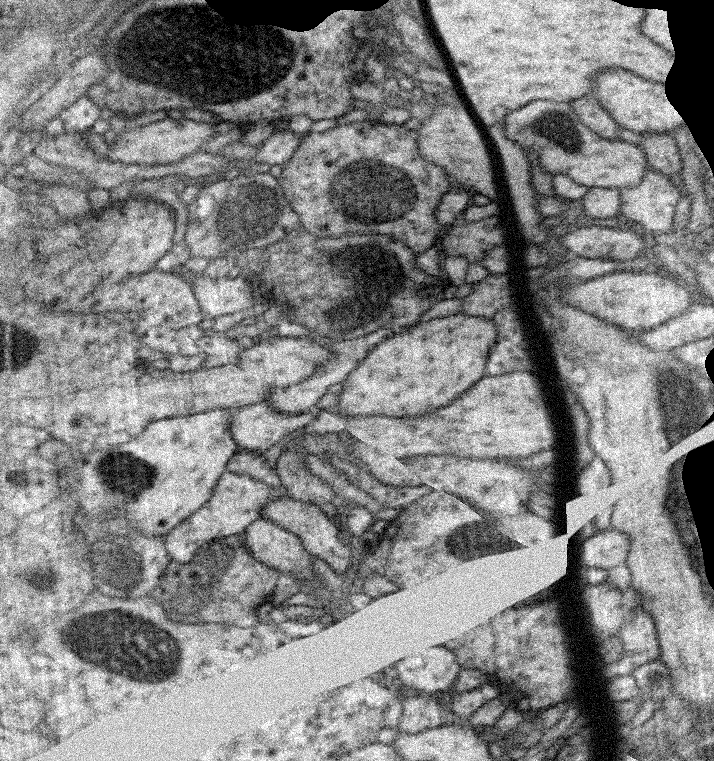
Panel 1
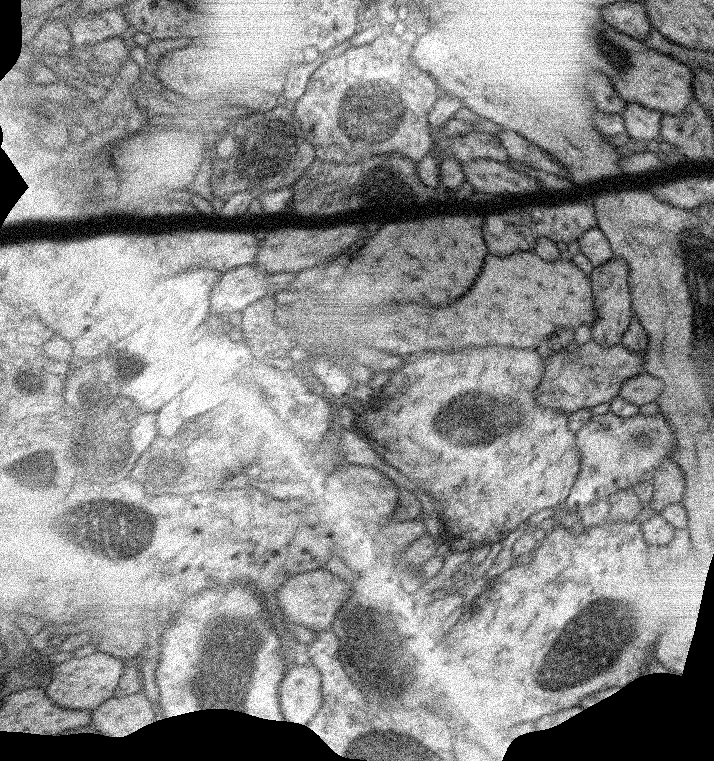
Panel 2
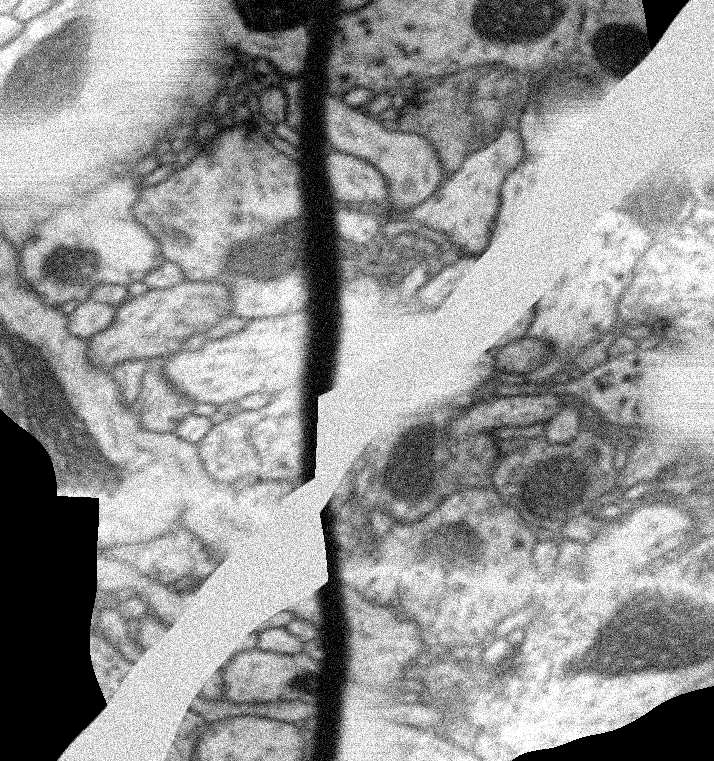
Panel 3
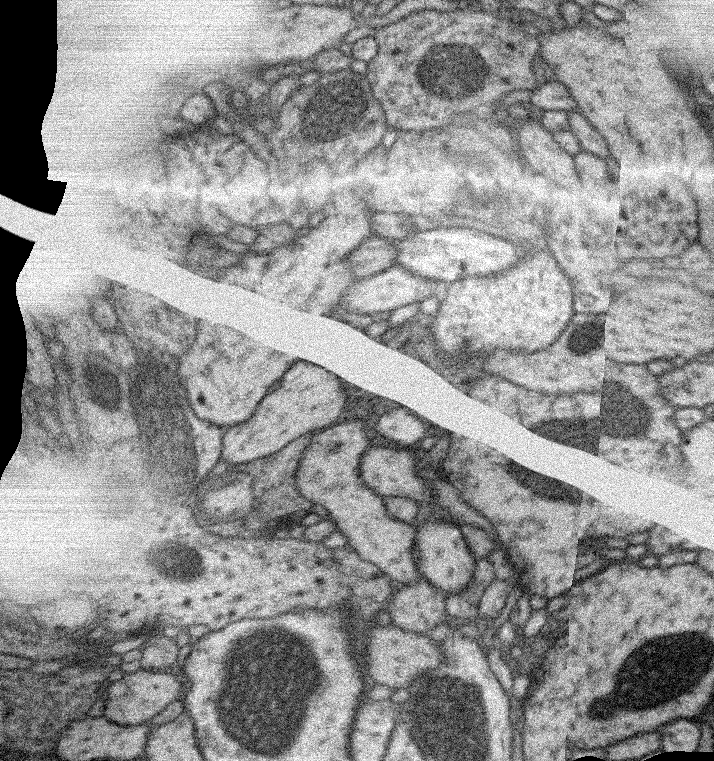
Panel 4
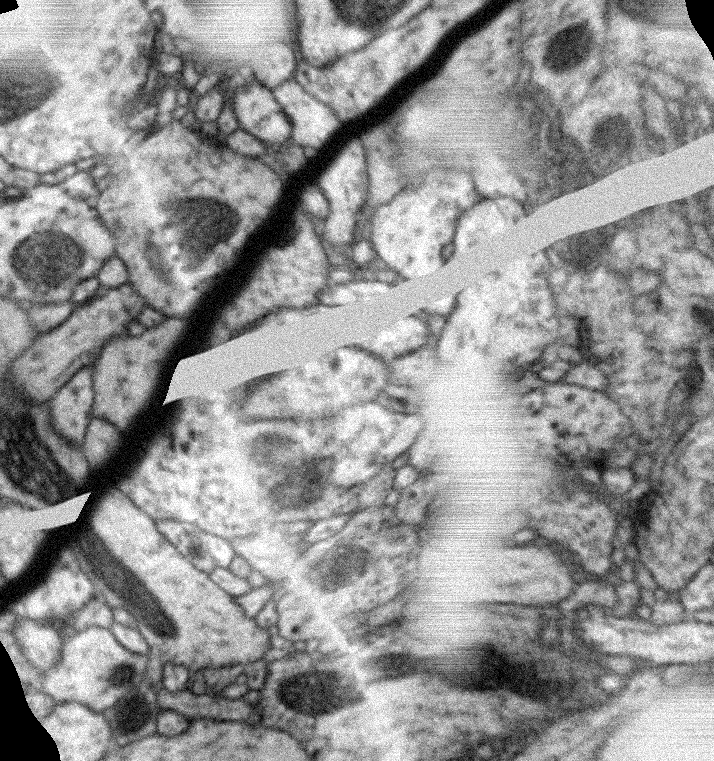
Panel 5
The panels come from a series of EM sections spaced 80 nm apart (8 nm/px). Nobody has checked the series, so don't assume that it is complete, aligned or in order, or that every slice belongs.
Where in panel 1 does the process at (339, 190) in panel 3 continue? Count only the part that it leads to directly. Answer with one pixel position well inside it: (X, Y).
(321, 536)

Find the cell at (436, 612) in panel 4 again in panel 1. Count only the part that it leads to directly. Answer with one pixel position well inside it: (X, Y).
(421, 715)

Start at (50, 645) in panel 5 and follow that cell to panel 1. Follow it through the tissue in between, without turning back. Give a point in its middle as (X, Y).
(662, 156)

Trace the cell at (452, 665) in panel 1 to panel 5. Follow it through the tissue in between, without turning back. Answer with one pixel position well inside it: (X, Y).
(255, 110)

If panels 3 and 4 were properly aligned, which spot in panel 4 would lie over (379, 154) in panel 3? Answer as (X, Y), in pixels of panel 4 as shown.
(344, 483)

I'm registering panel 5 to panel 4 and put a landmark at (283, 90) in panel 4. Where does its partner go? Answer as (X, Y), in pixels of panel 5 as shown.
(520, 518)

